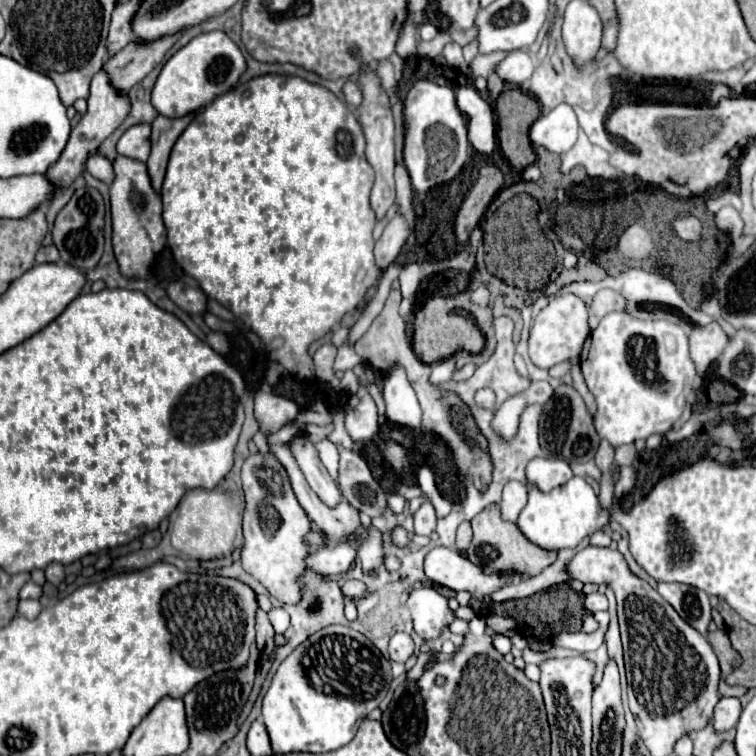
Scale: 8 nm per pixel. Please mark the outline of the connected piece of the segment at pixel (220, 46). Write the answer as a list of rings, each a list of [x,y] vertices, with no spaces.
[[[224,31],[200,33],[164,63],[152,89],[152,105],[160,115],[184,117],[236,87],[244,69],[246,61],[240,49]]]

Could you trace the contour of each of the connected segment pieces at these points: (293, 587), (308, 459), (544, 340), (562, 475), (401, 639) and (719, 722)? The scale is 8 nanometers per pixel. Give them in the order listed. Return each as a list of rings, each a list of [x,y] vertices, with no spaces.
[[[252,453],[242,467],[242,485],[246,495],[242,567],[280,603],[296,605],[302,601],[300,577],[306,571],[304,559],[310,551],[308,543],[304,543],[304,535],[310,531],[310,519],[300,507],[286,471],[274,455]]]
[[[294,439],[292,451],[294,451],[296,463],[300,465],[308,485],[316,491],[320,501],[326,503],[328,507],[336,507],[342,501],[340,489],[336,487],[336,483],[330,477],[330,473],[326,471],[326,467],[320,463],[320,459],[314,451],[314,445],[306,439]]]
[[[560,293],[550,299],[550,303],[538,313],[538,317],[534,321],[534,327],[532,327],[530,339],[528,339],[530,359],[534,365],[538,365],[542,369],[550,369],[556,363],[576,359],[576,357],[580,357],[582,345],[588,335],[590,335],[588,309],[586,309],[584,301],[572,293]]]
[[[532,459],[526,467],[528,485],[544,493],[566,483],[570,477],[572,477],[572,469],[562,459]]]
[[[402,631],[396,633],[396,635],[392,635],[388,653],[390,653],[392,661],[406,663],[408,657],[414,653],[414,641],[412,641],[412,637],[408,633],[402,633]]]
[[[722,697],[714,709],[714,717],[712,717],[712,725],[716,733],[724,733],[730,731],[740,717],[740,701],[736,697]]]

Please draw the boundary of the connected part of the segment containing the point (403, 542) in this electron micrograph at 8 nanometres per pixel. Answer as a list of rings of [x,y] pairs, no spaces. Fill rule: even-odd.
[[[402,525],[394,527],[394,529],[390,531],[390,541],[392,541],[396,547],[400,547],[400,549],[408,547],[408,531],[406,531]]]

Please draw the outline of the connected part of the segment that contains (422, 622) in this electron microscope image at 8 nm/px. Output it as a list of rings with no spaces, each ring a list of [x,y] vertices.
[[[432,587],[414,589],[406,607],[412,613],[414,631],[426,641],[440,637],[440,633],[456,619],[456,613],[448,607],[448,599],[438,595]]]

